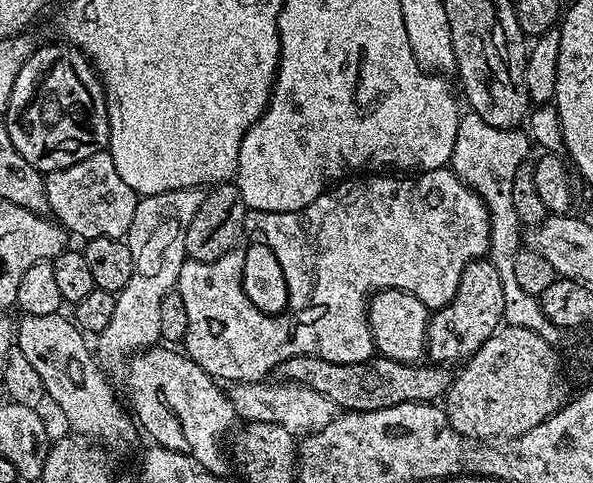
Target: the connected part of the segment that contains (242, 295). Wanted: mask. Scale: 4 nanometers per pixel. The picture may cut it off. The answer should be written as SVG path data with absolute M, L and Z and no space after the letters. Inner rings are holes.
M451 167L435 168L419 174L368 174L365 180L345 178L335 186L329 187L321 196L314 198L310 206L297 212L253 212L244 217L244 234L234 250L230 250L222 258L214 262L198 262L185 259L175 291L182 294L182 302L186 302L186 334L182 341L183 351L195 364L202 366L206 374L217 381L249 384L267 377L286 358L295 356L317 356L326 358L326 362L366 362L373 359L376 352L376 340L370 330L368 321L368 302L376 292L382 290L402 290L406 294L414 294L429 310L446 306L454 298L458 290L458 282L462 282L462 270L473 260L487 257L490 246L490 218L488 208L480 195L472 188L466 187L456 177Z

